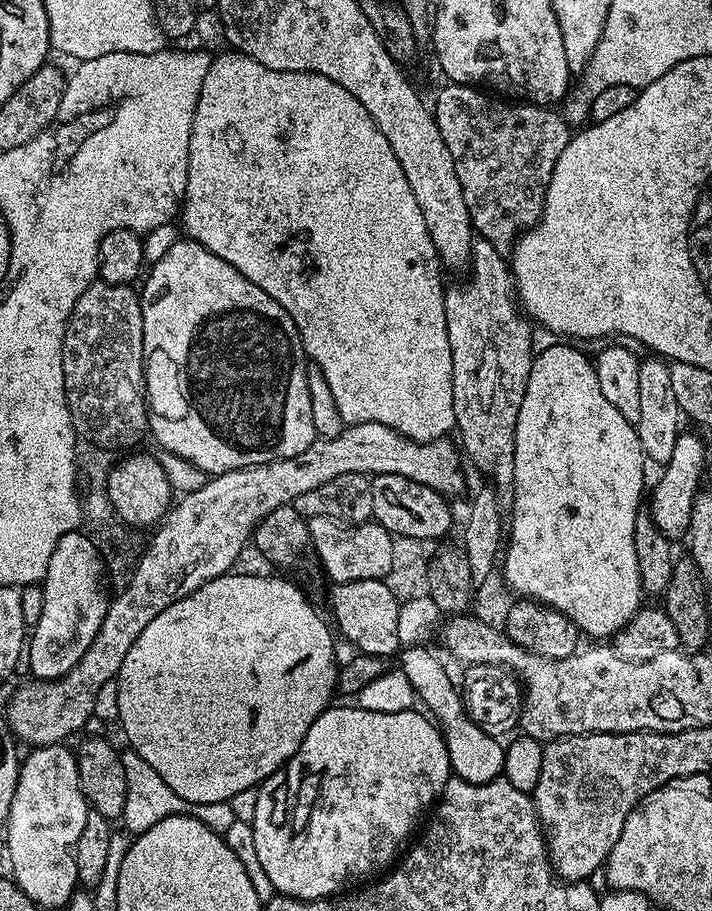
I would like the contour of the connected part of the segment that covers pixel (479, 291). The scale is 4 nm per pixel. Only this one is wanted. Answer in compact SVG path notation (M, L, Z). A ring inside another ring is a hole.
M477 239L472 245L472 277L447 289L444 294L446 330L450 338L450 386L454 390L455 431L460 432L462 452L472 459L476 468L481 468L494 485L497 493L507 493L514 478L514 446L518 410L522 410L522 394L526 394L526 382L530 378L530 366L534 359L532 351L533 325L522 315L514 295L510 264L502 257L501 249L488 240Z

